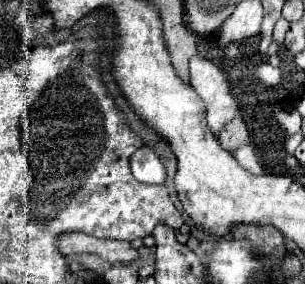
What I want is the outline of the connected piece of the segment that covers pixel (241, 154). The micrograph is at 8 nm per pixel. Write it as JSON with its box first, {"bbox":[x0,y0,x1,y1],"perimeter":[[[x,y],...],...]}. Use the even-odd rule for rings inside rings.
{"bbox":[235,145,265,175],"perimeter":[[[251,145],[239,147],[237,153],[235,153],[235,159],[237,159],[237,161],[241,163],[241,167],[245,167],[249,173],[253,173],[253,175],[265,175],[265,169],[261,167],[261,163],[259,163],[259,159],[257,159],[257,155],[255,155],[255,151],[253,151]]]}

